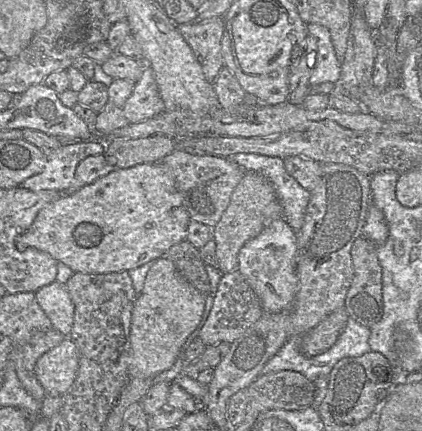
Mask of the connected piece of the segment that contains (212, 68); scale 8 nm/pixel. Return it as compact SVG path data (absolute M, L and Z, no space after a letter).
M223 17L198 19L178 25L178 31L192 50L209 83L213 83L224 66L221 39L224 31Z

